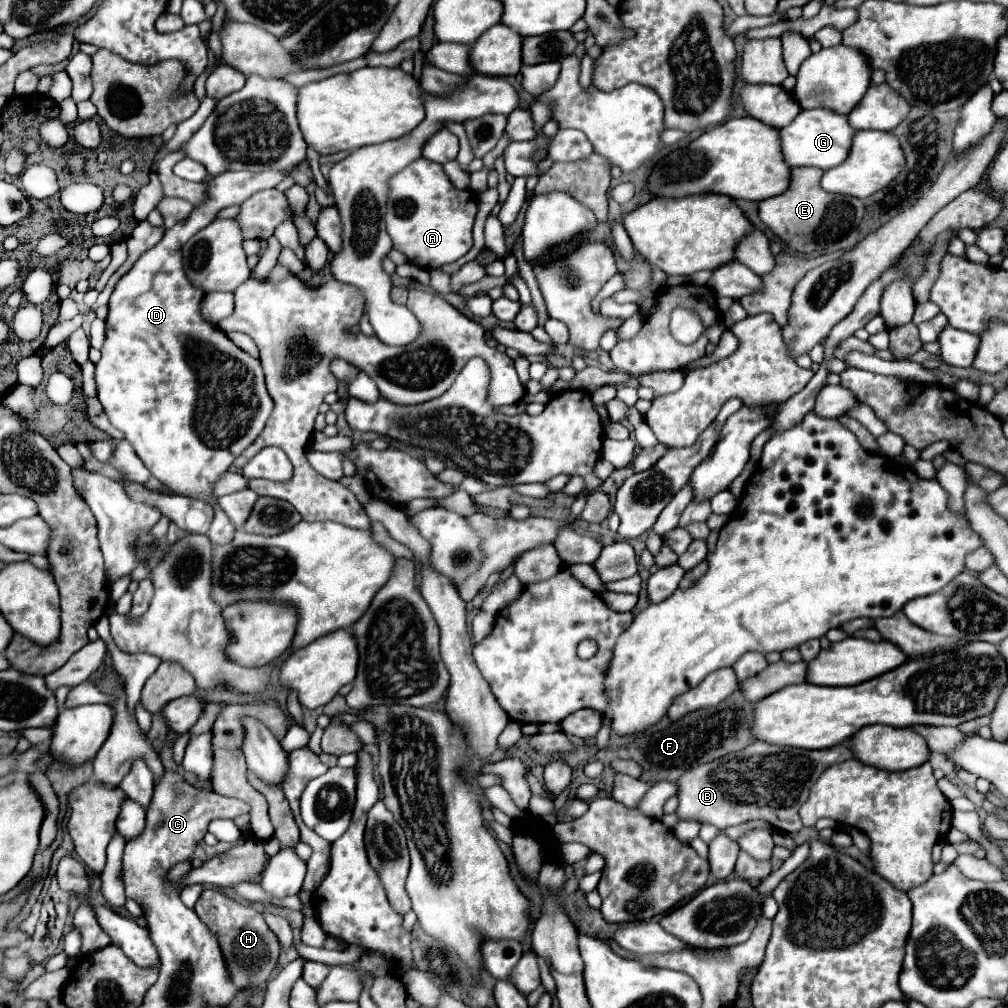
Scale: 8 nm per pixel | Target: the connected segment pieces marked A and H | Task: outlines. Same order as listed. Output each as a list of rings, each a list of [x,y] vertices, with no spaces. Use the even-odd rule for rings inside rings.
[[[418,159],[408,169],[396,173],[390,181],[386,231],[392,243],[402,251],[410,263],[436,269],[446,263],[458,261],[472,249],[472,225],[478,211],[476,195],[470,189],[456,189],[446,177],[442,165]]]
[[[218,889],[204,891],[202,897],[196,901],[194,911],[202,923],[216,935],[234,985],[240,991],[242,989],[264,989],[280,955],[280,941],[268,929],[268,925],[264,923],[264,917],[252,905],[244,907]]]

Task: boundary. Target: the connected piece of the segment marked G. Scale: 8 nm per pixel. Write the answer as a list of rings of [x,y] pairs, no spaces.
[[[808,109],[802,111],[790,125],[780,129],[782,139],[782,153],[790,167],[820,167],[830,169],[846,161],[852,145],[856,129],[848,125],[848,119],[844,115],[832,113],[830,109]]]

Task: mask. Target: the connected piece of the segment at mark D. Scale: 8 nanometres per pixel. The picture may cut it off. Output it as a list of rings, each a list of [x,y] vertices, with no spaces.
[[[226,171],[214,177],[208,183],[208,193],[202,205],[194,207],[188,219],[166,229],[162,241],[140,255],[136,265],[118,281],[108,303],[106,341],[102,347],[102,357],[96,363],[98,401],[102,403],[110,423],[124,433],[124,439],[132,443],[138,457],[162,485],[178,495],[200,499],[214,509],[214,519],[208,529],[212,545],[226,545],[236,533],[236,527],[228,521],[228,515],[218,505],[214,483],[262,433],[274,403],[266,391],[260,361],[236,347],[222,329],[202,317],[200,301],[204,291],[196,289],[192,281],[188,281],[180,249],[192,235],[210,225],[220,209],[240,205],[254,193],[276,187],[286,175],[288,173],[278,171]]]

